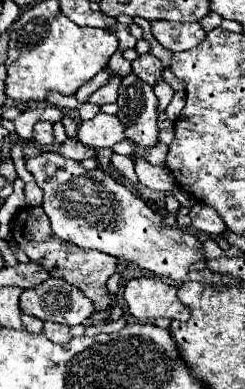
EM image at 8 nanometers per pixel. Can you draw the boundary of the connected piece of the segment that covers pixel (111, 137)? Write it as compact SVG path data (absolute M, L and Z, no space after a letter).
M99 112L93 120L81 122L77 136L83 144L91 148L111 148L123 138L123 122L117 116L109 116Z

